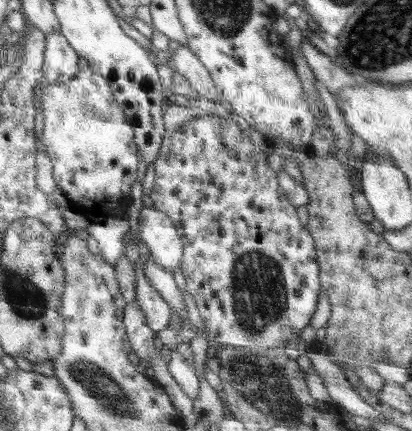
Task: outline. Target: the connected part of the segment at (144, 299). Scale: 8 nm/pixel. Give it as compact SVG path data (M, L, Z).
M137 270L138 276L138 304L142 306L148 324L157 333L166 330L170 322L170 306L167 301L160 296L160 291L150 283L144 270Z

